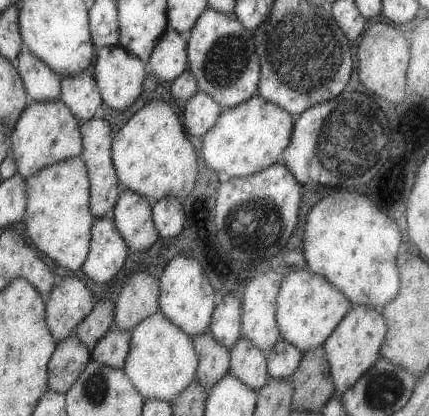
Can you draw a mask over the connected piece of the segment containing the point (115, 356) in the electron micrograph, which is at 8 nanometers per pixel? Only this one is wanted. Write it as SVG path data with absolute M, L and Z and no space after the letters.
M113 325L92 349L93 360L114 368L123 368L130 348L130 335L131 331Z

